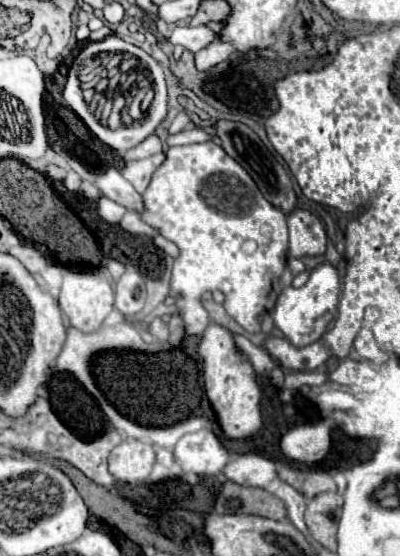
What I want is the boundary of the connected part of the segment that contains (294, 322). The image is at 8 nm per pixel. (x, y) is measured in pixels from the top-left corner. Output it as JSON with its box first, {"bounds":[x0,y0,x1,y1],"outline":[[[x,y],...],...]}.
{"bounds":[272,261,340,347],"outline":[[[328,261],[316,265],[310,271],[308,281],[300,289],[290,289],[286,287],[282,295],[276,301],[276,307],[272,309],[272,319],[274,325],[282,331],[282,335],[296,347],[310,345],[322,337],[326,331],[328,323],[332,321],[338,305],[338,295],[340,295],[340,275],[336,267],[332,267]]]}

